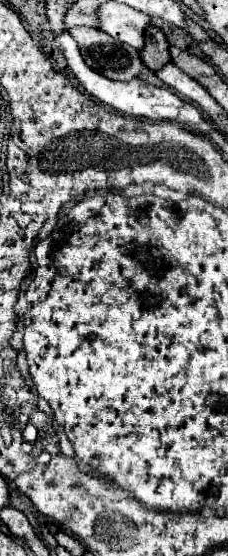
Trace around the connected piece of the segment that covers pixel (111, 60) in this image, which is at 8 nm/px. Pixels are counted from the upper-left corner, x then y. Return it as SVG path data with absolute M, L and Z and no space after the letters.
M72 27L70 35L78 43L84 63L100 75L116 81L130 81L140 73L142 61L138 59L138 49L118 43L92 27Z

